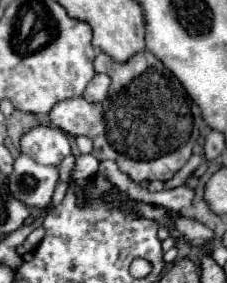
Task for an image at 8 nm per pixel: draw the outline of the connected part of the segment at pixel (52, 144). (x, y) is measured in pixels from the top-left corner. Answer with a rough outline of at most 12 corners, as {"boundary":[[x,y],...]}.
{"boundary":[[41,125],[23,133],[21,153],[59,165],[71,153],[63,131]]}

